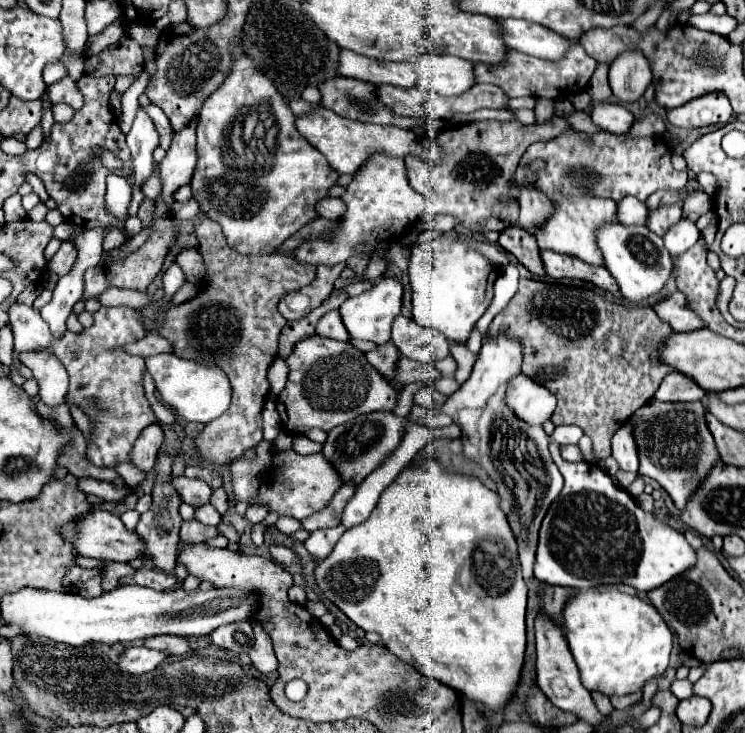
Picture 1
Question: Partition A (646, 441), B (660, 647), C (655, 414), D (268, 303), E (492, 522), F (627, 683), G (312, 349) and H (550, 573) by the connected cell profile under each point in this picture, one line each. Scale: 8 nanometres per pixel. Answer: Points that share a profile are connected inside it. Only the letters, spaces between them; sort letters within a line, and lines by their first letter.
A C
B F
D
E
G
H

